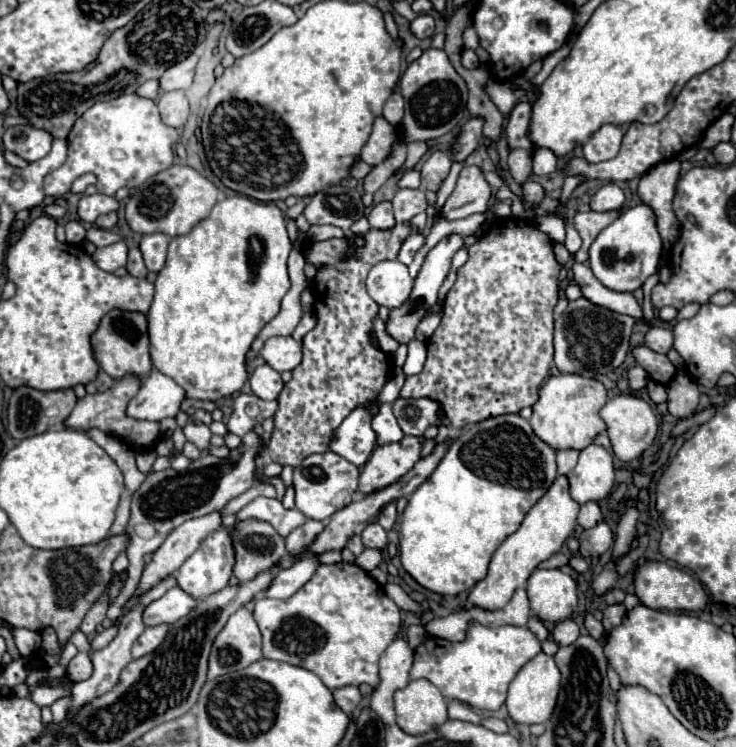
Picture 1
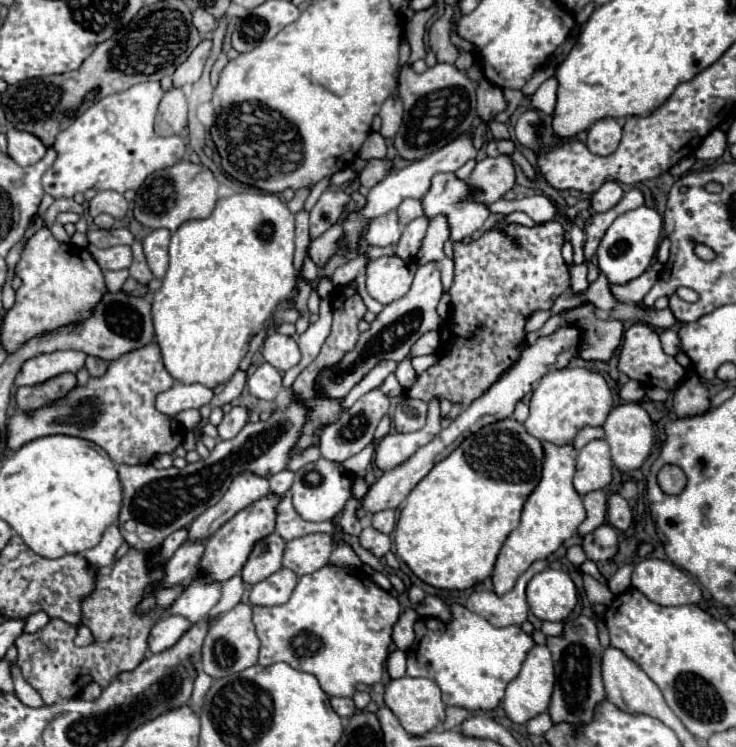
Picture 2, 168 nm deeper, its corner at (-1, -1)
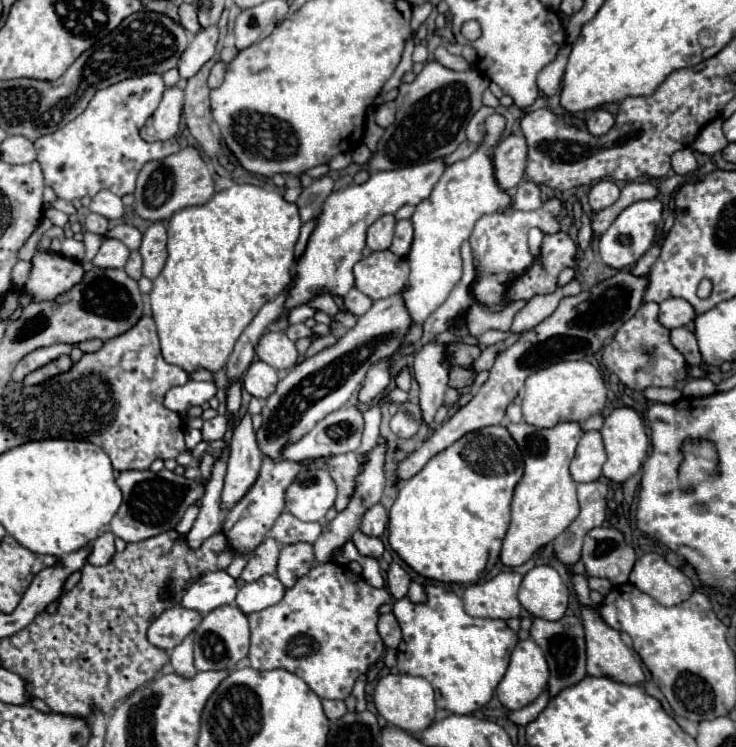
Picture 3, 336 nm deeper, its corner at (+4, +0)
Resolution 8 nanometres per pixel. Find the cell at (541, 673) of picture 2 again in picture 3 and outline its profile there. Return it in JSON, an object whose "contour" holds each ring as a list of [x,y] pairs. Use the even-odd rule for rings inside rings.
{"contour":[[[518,641],[510,655],[506,675],[496,687],[498,701],[514,711],[532,703],[548,683],[548,663],[542,649],[532,641]]]}

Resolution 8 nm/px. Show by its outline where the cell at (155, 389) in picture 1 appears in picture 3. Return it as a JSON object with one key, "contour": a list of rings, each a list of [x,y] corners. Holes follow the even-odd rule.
{"contour":[[[188,381],[182,387],[172,387],[166,393],[164,405],[176,413],[188,411],[192,405],[204,405],[216,395],[216,383],[214,381]]]}

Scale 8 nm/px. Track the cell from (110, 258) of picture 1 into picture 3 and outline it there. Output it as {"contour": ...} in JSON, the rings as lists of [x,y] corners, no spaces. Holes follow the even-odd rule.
{"contour":[[[106,239],[100,245],[100,249],[98,249],[96,257],[92,259],[92,263],[96,267],[102,267],[102,269],[108,269],[108,267],[118,267],[120,269],[120,267],[126,265],[128,255],[130,255],[130,249],[122,241],[118,241],[118,239]]]}

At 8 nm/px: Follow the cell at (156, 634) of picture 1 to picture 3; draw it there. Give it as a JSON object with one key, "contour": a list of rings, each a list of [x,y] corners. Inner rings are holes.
{"contour":[[[176,605],[172,609],[166,609],[148,629],[148,641],[156,647],[162,647],[166,651],[174,649],[186,635],[190,635],[202,621],[202,613],[196,613],[194,609],[184,609],[182,605]]]}

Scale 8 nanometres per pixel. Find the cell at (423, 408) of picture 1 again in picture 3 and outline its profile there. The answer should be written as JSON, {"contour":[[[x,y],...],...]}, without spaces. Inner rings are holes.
{"contour":[[[402,403],[398,413],[390,421],[392,431],[402,439],[414,437],[418,433],[420,425],[422,425],[422,411],[414,403]]]}

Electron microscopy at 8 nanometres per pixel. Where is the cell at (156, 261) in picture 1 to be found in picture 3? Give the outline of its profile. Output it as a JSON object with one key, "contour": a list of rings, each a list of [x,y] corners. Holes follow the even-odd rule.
{"contour":[[[152,223],[144,233],[140,255],[144,259],[144,277],[156,279],[166,263],[166,227]]]}

